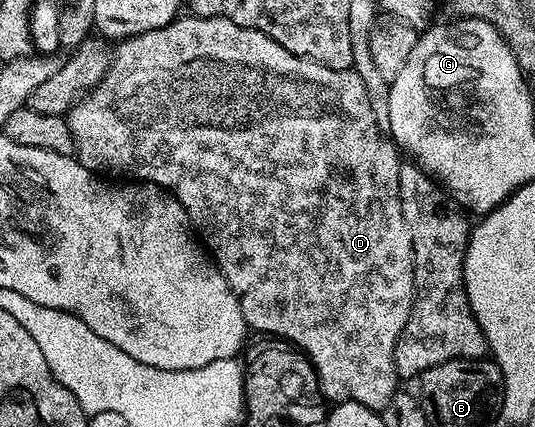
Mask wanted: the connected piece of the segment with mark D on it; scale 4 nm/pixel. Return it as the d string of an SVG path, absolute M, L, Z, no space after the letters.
M179 17L173 23L169 23L167 27L152 29L148 33L140 33L131 39L121 40L113 48L110 68L106 70L105 77L70 108L68 122L70 124L70 132L74 138L76 158L89 171L105 173L110 177L125 177L130 181L154 183L158 187L166 188L170 194L178 198L180 205L184 205L184 209L188 213L191 227L200 236L205 250L209 252L214 262L218 264L219 269L222 271L222 276L226 278L228 285L232 289L232 293L238 299L240 313L244 313L244 321L251 332L263 331L261 333L263 336L284 339L287 343L293 343L299 351L306 352L306 356L310 359L310 364L314 367L314 372L318 374L318 384L323 396L327 400L333 401L335 404L359 403L371 409L386 407L388 401L400 387L400 376L394 364L394 350L396 349L396 341L408 321L410 310L414 304L414 246L412 245L412 233L404 221L404 213L400 205L400 169L404 162L403 156L400 154L398 148L394 146L394 140L387 137L384 134L383 128L378 126L377 119L373 113L372 103L369 100L368 89L365 88L364 81L361 80L360 76L353 69L349 71L328 69L316 61L306 59L303 55L288 53L288 49L284 49L284 45L272 41L272 37L268 37L256 29L248 29L247 27L236 25L230 19Z

